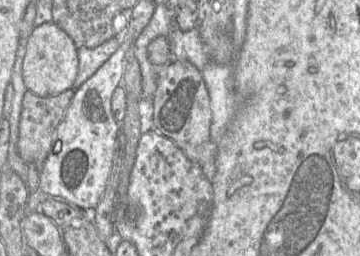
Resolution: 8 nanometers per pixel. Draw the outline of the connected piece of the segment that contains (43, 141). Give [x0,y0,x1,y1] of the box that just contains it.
[18,89,75,166]

